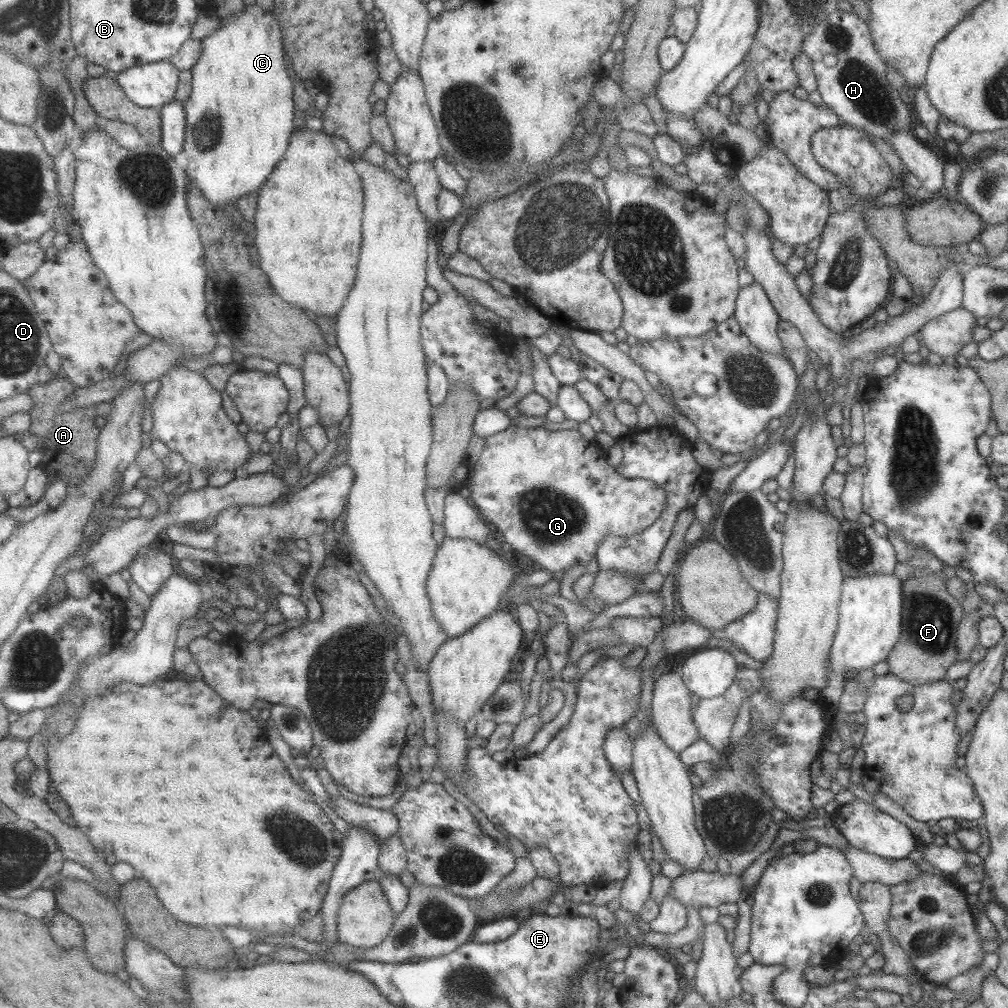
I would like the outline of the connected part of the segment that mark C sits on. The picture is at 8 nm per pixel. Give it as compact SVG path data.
M256 2L253 6L244 6L243 12L237 14L235 18L225 18L220 20L219 27L212 33L200 40L201 50L199 58L195 65L190 68L192 76L191 92L189 96L182 101L185 115L185 136L181 154L187 159L185 169L186 176L189 177L194 185L202 192L202 195L211 202L212 205L227 205L242 198L248 192L258 192L265 179L271 174L273 167L283 158L290 134L295 128L295 113L293 100L293 81L289 78L283 61L283 33L279 22L275 22L275 16L269 10L259 8Z

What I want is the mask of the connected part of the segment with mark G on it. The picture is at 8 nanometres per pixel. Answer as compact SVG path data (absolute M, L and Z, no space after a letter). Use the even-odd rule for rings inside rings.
M509 426L484 438L481 454L471 464L472 475L465 486L483 519L497 530L505 549L523 554L559 578L567 568L581 564L584 567L595 556L598 544L606 536L631 536L657 522L665 506L665 492L651 480L621 476L616 467L607 464L604 449L595 440L586 440L571 430L544 428L517 428Z

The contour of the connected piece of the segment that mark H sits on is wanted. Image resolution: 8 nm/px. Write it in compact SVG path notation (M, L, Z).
M837 10L827 15L827 18L815 22L815 25L811 25L811 32L804 36L801 51L811 59L816 91L820 94L822 104L832 110L843 124L885 141L896 130L912 130L912 112L901 102L898 92L888 85L886 64L875 48L867 23L861 21L854 13Z

